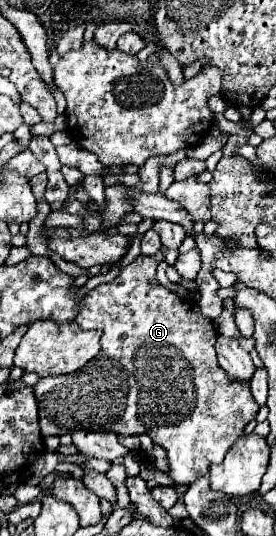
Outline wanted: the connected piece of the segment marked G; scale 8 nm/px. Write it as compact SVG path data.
M164 252L154 256L138 256L132 264L122 268L116 280L100 284L90 290L78 306L76 324L84 330L102 330L100 352L80 372L66 376L42 378L36 390L40 402L40 430L44 436L62 436L76 430L108 430L120 436L148 434L158 446L168 452L170 478L176 484L192 484L200 474L206 474L212 464L220 464L230 446L244 434L244 428L258 414L258 404L250 394L248 382L228 378L220 370L214 354L216 326L200 312L196 300L184 300L178 294L162 288L156 280L158 260Z

